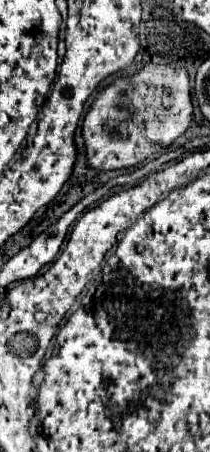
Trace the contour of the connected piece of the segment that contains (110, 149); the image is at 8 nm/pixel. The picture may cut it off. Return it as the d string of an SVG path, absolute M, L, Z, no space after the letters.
M146 65L140 73L124 79L116 79L108 85L98 99L92 103L84 119L84 141L88 153L88 165L94 169L124 169L142 163L152 157L158 149L170 145L178 135L182 135L192 119L192 101L190 101L190 81L184 69L176 71L162 65Z

